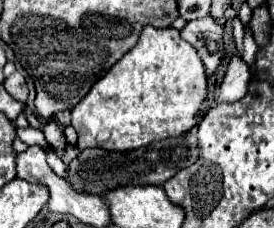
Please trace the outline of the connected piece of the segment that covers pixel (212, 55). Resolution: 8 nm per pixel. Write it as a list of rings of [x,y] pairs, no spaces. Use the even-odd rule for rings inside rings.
[[[204,16],[204,18],[188,20],[186,26],[180,30],[180,34],[186,42],[190,42],[196,48],[206,70],[214,74],[224,56],[222,26],[216,24],[212,16]]]

